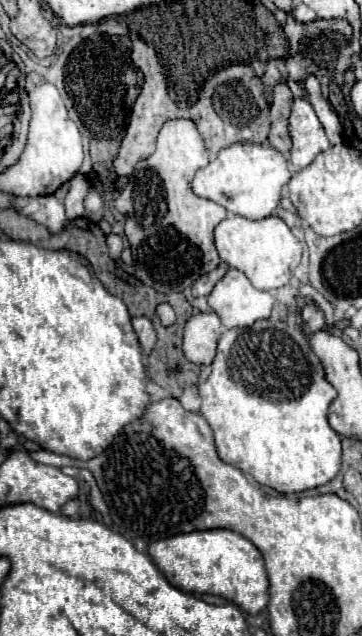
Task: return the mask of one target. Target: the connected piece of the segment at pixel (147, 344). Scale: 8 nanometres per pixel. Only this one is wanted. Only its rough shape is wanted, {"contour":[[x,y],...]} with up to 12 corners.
{"contour":[[135,317],[135,329],[145,355],[155,345],[155,327],[147,317]]}

